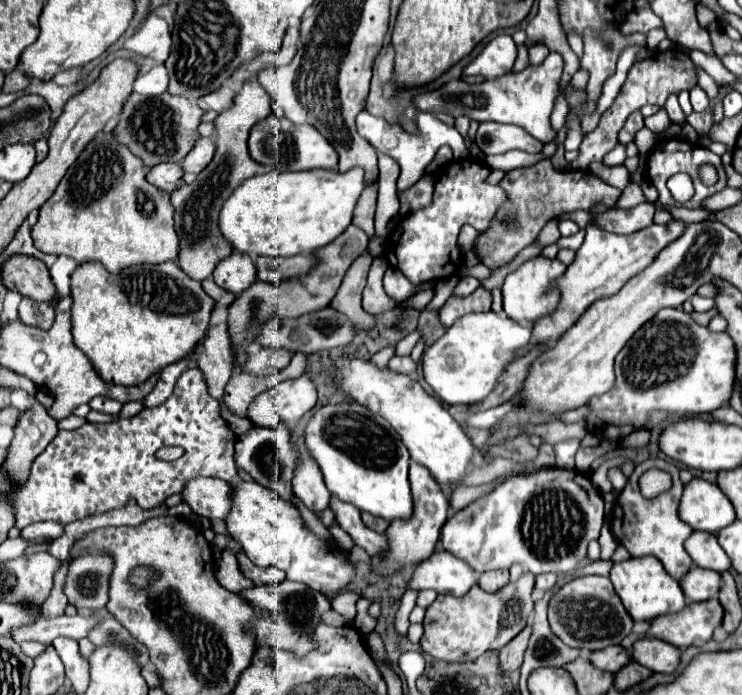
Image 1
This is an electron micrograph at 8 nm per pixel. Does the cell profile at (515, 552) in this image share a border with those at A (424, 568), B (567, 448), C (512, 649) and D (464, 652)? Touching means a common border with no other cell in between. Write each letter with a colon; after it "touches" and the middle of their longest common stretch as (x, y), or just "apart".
A: touches (460, 559)
B: touches (565, 468)
C: apart
D: touches (529, 572)

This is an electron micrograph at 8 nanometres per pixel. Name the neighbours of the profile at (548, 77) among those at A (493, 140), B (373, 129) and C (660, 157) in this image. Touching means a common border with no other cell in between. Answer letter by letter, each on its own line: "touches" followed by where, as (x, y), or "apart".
A: touches (517, 126)
B: touches (427, 112)
C: apart

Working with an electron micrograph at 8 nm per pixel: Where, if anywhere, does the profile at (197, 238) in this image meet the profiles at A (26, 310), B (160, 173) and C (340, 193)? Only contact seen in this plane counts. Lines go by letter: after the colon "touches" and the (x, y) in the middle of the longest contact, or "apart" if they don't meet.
A: apart
B: touches (177, 189)
C: touches (223, 205)

